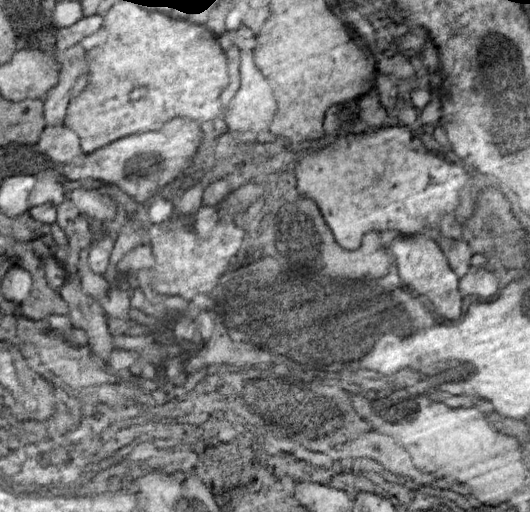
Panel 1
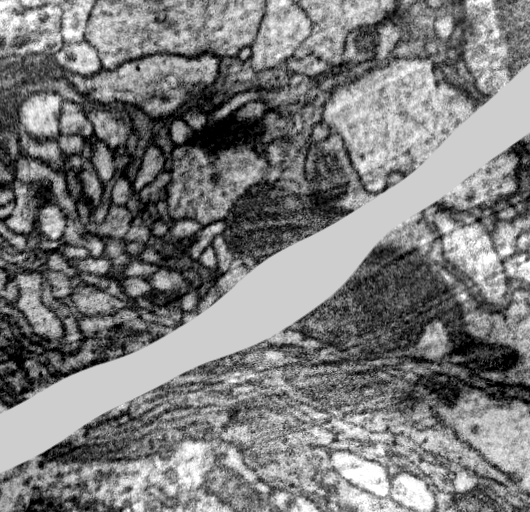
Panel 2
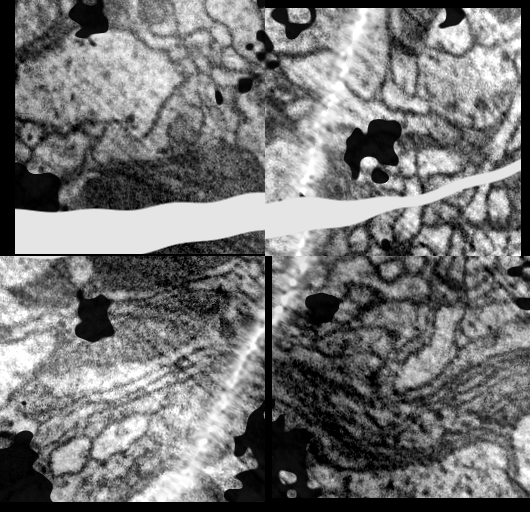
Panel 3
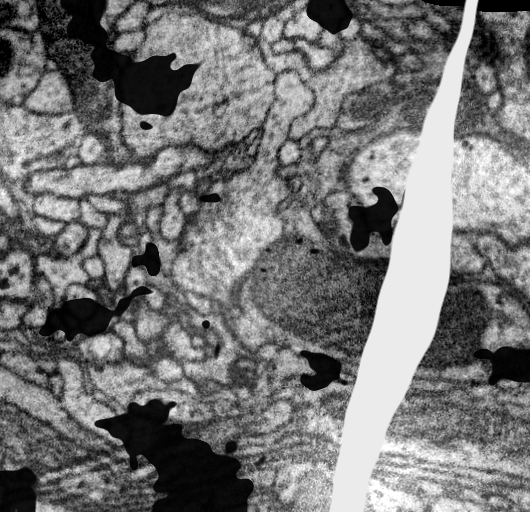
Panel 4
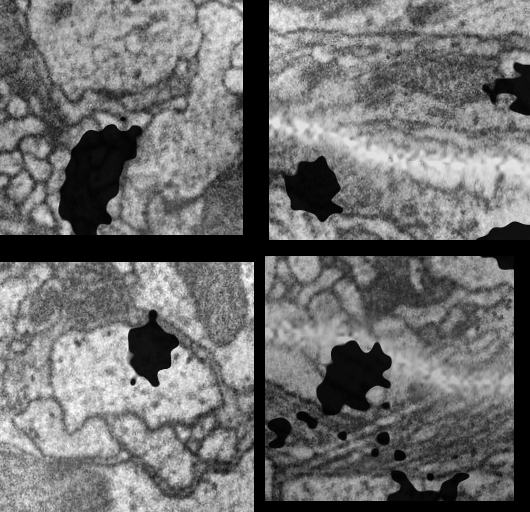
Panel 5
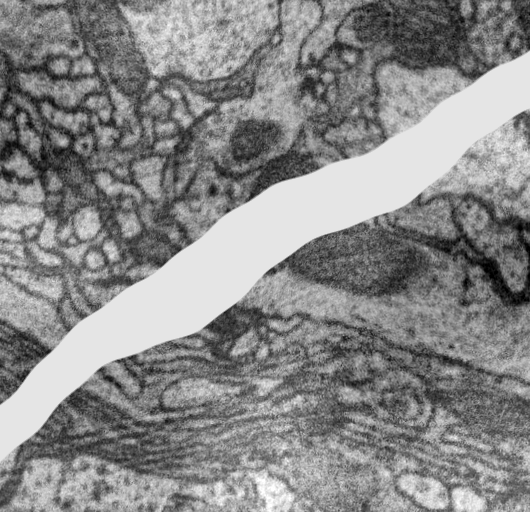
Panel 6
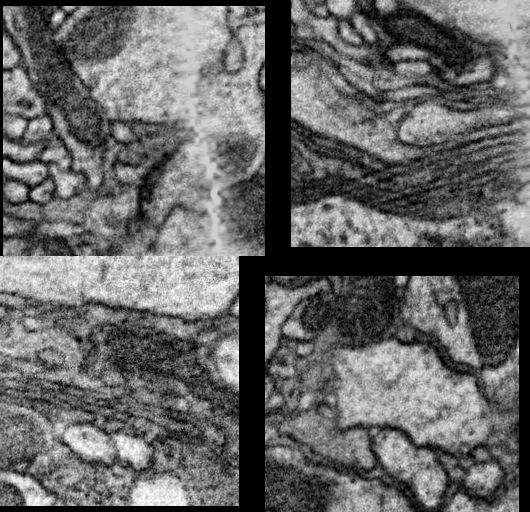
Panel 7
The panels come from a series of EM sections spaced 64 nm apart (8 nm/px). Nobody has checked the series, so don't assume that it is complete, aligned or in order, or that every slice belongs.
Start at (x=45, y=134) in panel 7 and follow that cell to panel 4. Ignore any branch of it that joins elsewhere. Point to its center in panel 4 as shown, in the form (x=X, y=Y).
(x=92, y=150)

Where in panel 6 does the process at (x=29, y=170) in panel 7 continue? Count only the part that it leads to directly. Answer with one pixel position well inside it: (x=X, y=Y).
(x=74, y=122)

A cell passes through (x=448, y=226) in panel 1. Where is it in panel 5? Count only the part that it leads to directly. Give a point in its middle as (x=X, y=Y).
(x=206, y=425)

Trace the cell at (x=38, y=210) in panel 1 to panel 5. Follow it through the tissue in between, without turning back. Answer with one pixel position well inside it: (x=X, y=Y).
(x=41, y=215)

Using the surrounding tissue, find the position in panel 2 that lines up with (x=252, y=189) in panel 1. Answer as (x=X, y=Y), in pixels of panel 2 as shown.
(x=275, y=120)

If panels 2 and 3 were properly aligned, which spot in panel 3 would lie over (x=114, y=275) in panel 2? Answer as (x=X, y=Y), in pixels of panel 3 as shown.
(x=367, y=299)

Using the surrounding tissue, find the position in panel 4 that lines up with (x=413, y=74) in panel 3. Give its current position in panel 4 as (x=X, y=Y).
(x=85, y=135)

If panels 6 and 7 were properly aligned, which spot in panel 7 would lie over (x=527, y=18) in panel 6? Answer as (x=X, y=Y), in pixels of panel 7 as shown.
(x=461, y=282)

